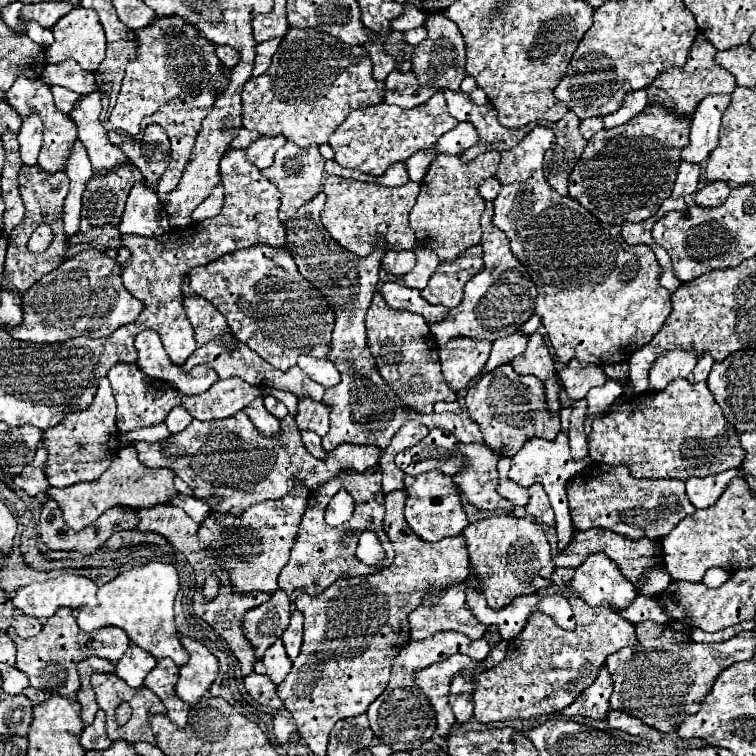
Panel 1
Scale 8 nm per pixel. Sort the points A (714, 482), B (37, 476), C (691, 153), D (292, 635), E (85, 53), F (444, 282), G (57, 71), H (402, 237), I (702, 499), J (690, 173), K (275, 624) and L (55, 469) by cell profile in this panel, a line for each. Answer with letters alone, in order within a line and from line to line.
A I
B
C
D
E
F
G
H
J
K
L

